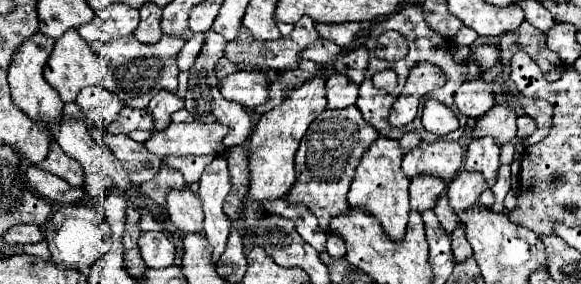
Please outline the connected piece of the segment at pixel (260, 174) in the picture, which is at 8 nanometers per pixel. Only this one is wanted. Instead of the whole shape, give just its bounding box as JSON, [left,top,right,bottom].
[247,75,327,201]

